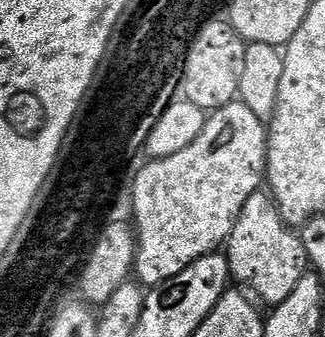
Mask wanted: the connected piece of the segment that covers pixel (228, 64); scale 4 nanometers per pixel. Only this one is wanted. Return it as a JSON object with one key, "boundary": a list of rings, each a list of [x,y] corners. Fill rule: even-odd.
{"boundary":[[[204,21],[199,27],[199,33],[191,42],[191,47],[187,49],[181,83],[182,97],[208,112],[217,111],[225,104],[236,101],[241,88],[247,48],[248,43],[232,28],[230,21]]]}

